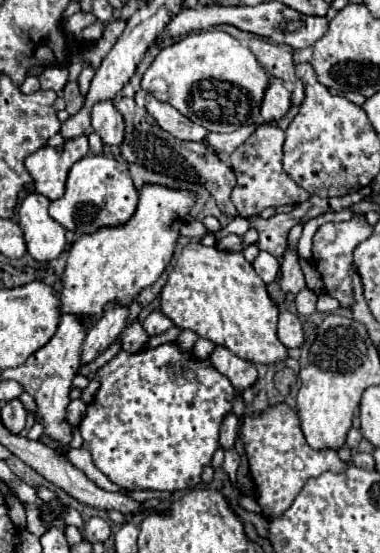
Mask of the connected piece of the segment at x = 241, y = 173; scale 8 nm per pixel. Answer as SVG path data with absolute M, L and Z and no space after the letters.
M259 125L253 131L253 135L229 155L231 167L237 175L237 185L231 193L231 201L243 217L261 215L261 211L267 207L297 205L297 203L309 199L309 193L305 189L297 187L297 183L293 183L293 179L289 179L283 171L283 163L281 163L283 141L285 141L283 129L273 127L273 125Z

